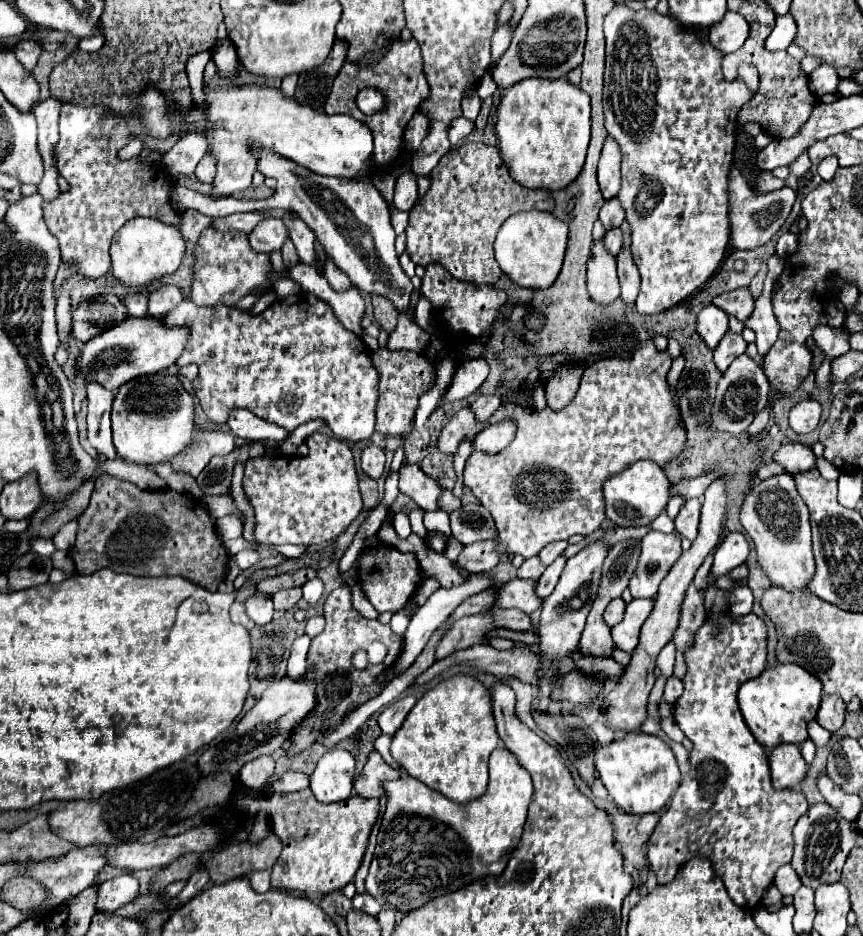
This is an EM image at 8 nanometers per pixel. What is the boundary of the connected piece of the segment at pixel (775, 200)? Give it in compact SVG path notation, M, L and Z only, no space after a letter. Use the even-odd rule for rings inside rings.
M784 186L780 190L756 196L750 200L750 204L744 206L730 206L732 216L732 248L734 250L754 250L766 242L772 240L772 236L784 226L786 218L790 216L790 210L796 202L796 192L790 186Z

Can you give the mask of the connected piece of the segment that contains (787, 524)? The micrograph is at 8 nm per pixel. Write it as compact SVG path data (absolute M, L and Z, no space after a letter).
M780 474L758 482L742 504L740 522L752 538L758 552L758 564L772 586L778 586L786 592L808 590L808 584L816 572L816 564L812 554L808 508L800 500L794 478L790 474Z

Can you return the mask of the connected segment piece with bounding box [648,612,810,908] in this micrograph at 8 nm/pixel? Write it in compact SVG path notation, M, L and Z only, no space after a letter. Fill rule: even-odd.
M728 612L714 614L708 616L706 622L696 630L692 648L684 652L688 666L682 678L684 694L674 704L674 720L694 744L690 752L690 770L676 790L670 806L662 812L662 818L648 840L648 862L658 878L658 884L670 882L688 858L706 856L714 864L716 874L724 880L730 898L742 908L758 906L764 892L774 882L776 870L792 860L792 828L810 808L802 792L788 788L776 790L772 786L766 748L752 736L738 708L738 688L746 680L760 676L766 666L766 638L768 628L756 614L746 614L740 618L732 618Z

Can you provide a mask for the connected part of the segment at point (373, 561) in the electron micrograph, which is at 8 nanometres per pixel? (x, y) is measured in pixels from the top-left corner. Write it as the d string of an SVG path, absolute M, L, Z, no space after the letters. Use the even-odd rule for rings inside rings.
M376 546L362 556L358 568L358 580L364 594L378 612L386 612L386 610L398 612L420 584L420 566L414 554L402 554L398 550L388 552L388 548Z

